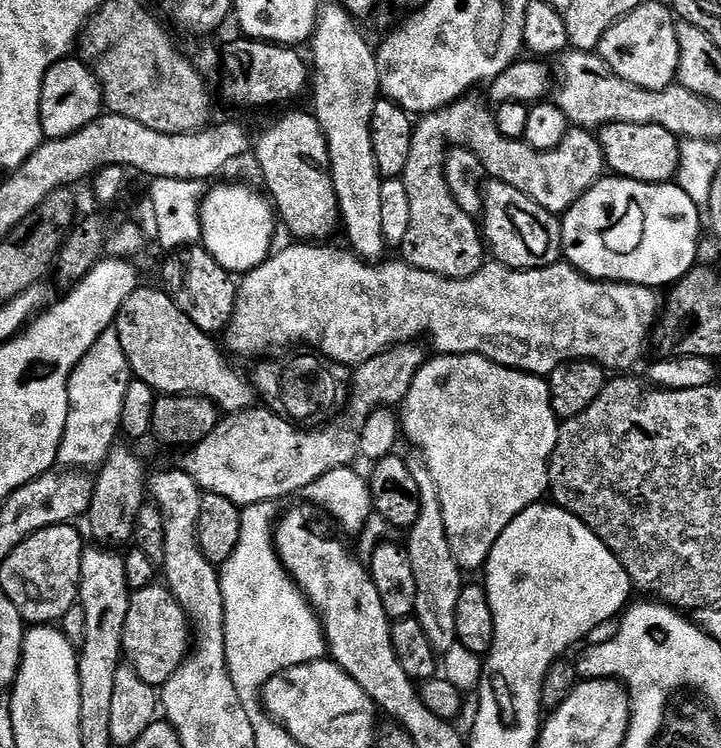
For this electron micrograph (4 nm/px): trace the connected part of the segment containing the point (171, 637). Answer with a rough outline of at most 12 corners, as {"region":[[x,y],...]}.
{"region":[[172,591],[133,592],[124,656],[163,686],[189,651],[190,621]]}

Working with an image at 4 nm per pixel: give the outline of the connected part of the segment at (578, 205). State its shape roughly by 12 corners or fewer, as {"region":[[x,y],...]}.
{"region":[[608,174],[563,213],[592,280],[677,284],[702,208],[678,183]]}

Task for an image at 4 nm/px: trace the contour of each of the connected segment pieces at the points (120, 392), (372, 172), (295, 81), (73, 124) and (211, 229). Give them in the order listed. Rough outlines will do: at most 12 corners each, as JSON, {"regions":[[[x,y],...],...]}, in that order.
{"regions":[[[115,327],[68,379],[58,457],[92,470],[117,443],[133,379]],[[341,3],[310,47],[342,232],[385,259],[375,49]],[[239,38],[222,52],[236,104],[288,104],[310,88],[297,49]],[[65,58],[42,82],[44,140],[102,115],[104,90],[88,65]],[[217,183],[200,207],[202,244],[227,272],[274,251],[263,191]]]}

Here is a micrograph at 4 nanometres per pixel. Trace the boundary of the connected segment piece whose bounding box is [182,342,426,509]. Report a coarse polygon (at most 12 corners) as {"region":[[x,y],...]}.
{"region":[[397,344],[350,376],[346,415],[309,430],[225,415],[182,471],[241,509],[357,463],[370,414],[426,363]]}

